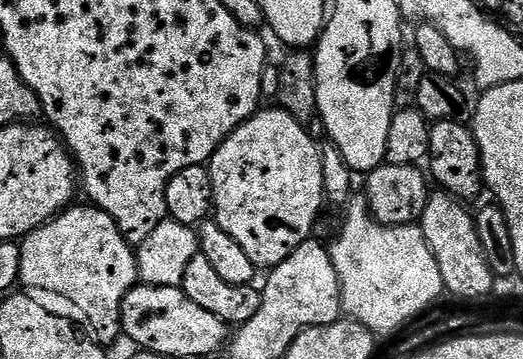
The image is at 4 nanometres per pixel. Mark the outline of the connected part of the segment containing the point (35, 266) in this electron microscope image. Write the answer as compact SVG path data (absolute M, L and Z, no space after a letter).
M92 204L85 206L70 205L61 211L56 218L45 222L25 235L20 243L21 273L20 285L33 290L46 290L49 294L58 294L61 298L78 298L81 301L81 314L89 321L92 337L98 343L113 342L122 337L121 305L127 292L138 285L137 255L134 247L122 234L121 229L107 216L107 212L98 210Z

